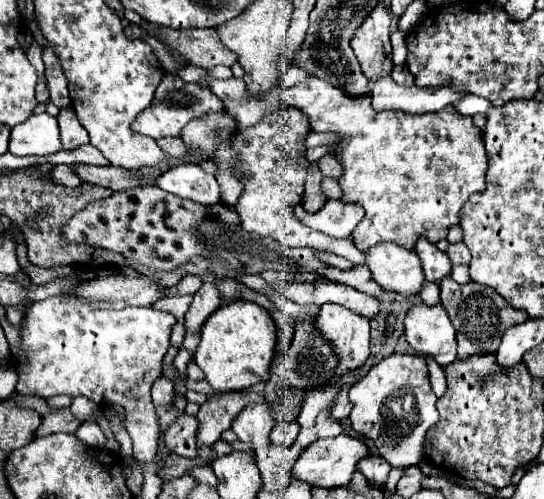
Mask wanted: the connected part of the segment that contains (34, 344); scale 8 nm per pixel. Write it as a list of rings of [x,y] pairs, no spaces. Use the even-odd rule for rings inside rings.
[[[74,294],[36,300],[30,304],[26,318],[18,326],[20,344],[18,350],[24,356],[24,366],[18,372],[18,394],[50,398],[58,394],[86,396],[98,406],[122,406],[126,408],[126,428],[134,444],[134,458],[150,462],[158,448],[158,422],[154,418],[154,404],[150,398],[152,382],[162,376],[162,358],[170,346],[170,332],[176,318],[172,312],[156,310],[154,306],[128,306],[124,310],[94,308],[88,300]]]

